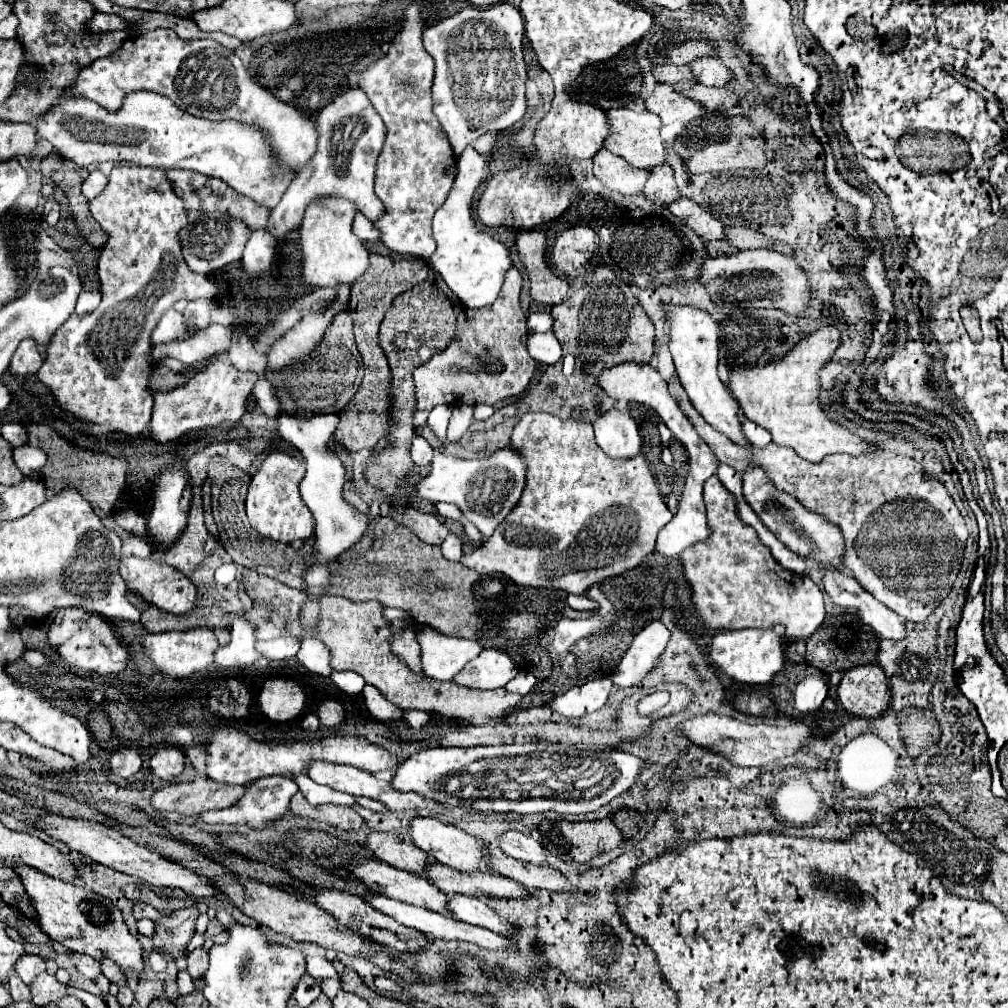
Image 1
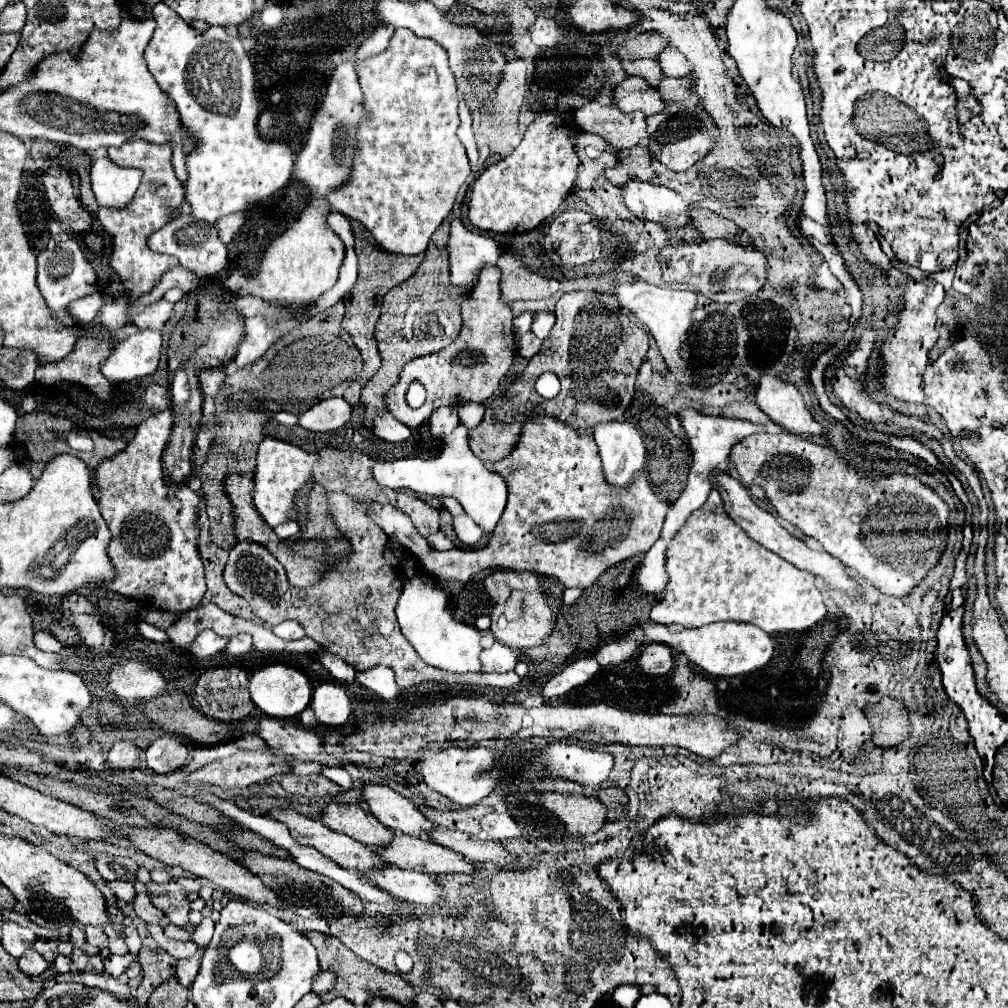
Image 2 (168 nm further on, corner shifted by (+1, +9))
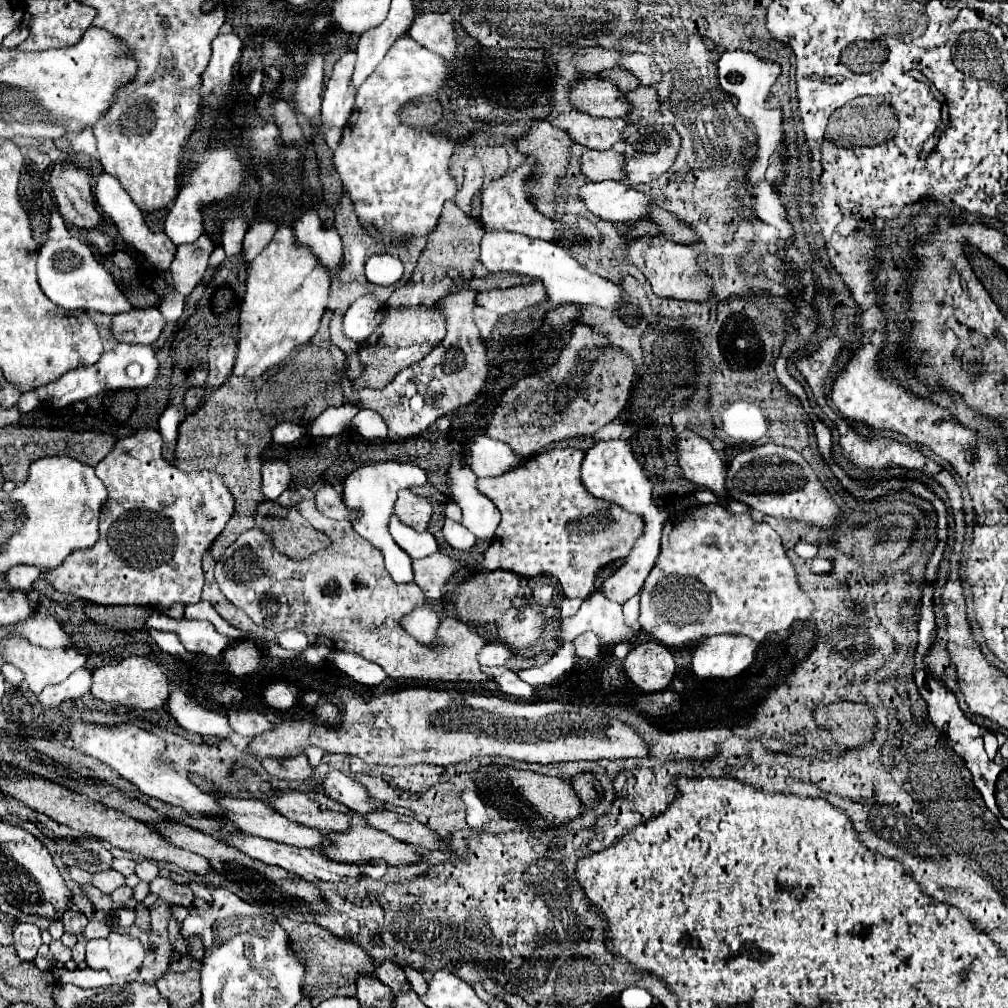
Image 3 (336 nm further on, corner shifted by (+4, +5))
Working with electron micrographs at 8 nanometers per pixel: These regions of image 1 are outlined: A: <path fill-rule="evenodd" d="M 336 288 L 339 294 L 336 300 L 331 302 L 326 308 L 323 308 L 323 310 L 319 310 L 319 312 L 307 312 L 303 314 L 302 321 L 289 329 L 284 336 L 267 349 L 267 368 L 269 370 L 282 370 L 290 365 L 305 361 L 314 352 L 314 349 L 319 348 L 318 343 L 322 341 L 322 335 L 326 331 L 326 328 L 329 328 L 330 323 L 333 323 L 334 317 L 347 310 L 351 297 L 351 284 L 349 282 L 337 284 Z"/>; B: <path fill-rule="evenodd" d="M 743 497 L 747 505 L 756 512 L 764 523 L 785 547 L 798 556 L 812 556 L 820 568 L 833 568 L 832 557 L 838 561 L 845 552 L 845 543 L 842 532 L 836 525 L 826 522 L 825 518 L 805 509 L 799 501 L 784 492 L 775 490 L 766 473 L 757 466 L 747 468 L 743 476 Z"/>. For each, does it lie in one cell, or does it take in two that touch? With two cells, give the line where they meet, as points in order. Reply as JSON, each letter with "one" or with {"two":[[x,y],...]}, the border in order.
{"A":"one","B":"one"}

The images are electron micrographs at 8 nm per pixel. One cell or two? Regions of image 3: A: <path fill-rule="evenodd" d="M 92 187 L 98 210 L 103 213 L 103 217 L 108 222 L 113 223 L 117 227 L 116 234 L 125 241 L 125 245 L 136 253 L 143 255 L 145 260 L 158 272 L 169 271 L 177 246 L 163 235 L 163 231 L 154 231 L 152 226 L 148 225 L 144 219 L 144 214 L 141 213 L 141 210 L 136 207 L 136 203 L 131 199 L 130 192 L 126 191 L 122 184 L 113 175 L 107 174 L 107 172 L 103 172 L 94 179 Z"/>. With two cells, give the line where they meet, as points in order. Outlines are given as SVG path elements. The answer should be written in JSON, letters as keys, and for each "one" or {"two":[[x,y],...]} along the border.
{"A":"one"}

